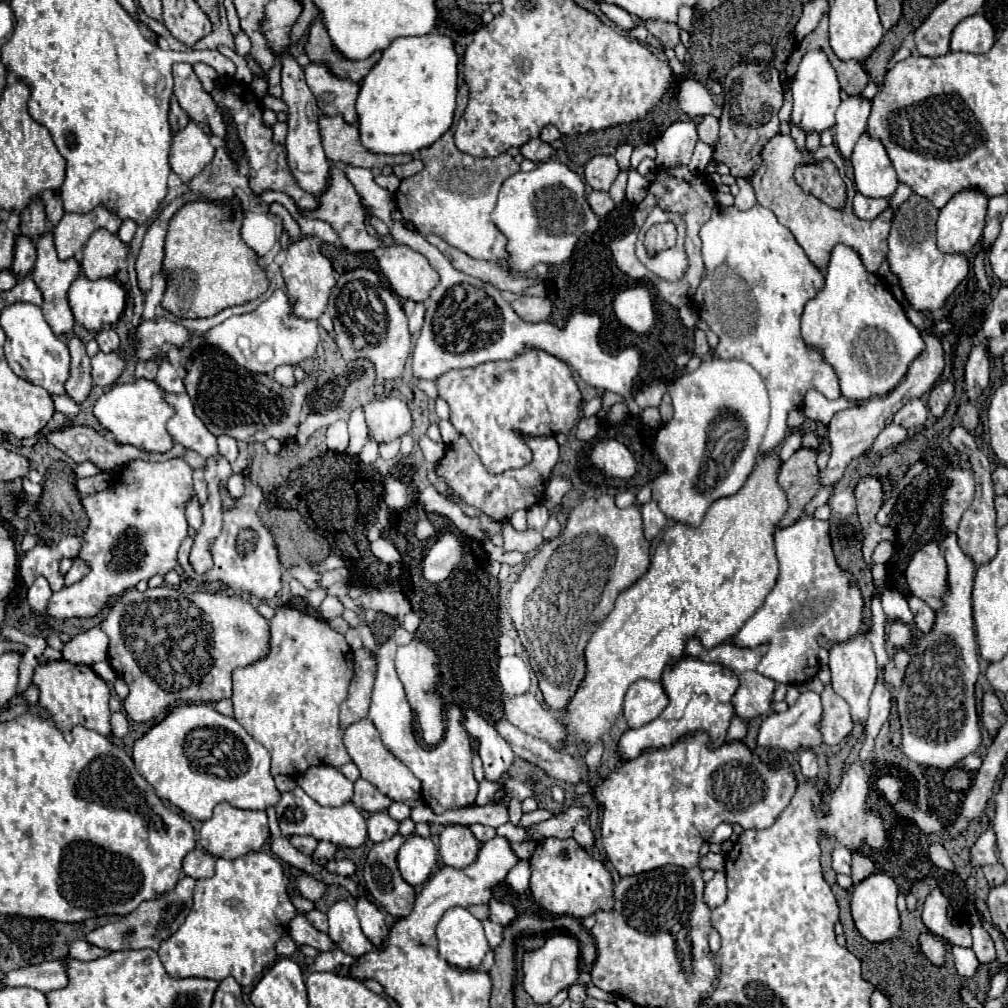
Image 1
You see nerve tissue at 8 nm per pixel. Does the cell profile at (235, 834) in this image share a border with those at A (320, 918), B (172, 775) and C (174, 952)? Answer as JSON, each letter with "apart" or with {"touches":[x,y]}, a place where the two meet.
{"A":"apart","B":{"touches":[234,806]},"C":{"touches":[239,856]}}

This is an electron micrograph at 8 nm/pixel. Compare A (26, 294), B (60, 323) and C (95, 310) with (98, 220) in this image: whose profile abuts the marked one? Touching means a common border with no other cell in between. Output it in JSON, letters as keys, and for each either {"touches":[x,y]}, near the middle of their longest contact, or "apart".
{"A":"apart","B":{"touches":[55,248]},"C":"apart"}

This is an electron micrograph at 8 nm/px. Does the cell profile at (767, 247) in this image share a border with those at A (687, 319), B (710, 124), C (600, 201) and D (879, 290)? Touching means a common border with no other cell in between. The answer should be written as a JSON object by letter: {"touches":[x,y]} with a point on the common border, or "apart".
{"A":{"touches":[695,310]},"B":"apart","C":"apart","D":{"touches":[815,346]}}

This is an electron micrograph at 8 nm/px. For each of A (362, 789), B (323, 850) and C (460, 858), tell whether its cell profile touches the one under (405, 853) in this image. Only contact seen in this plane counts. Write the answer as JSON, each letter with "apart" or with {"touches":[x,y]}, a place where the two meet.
{"A":"apart","B":"apart","C":{"touches":[438,852]}}

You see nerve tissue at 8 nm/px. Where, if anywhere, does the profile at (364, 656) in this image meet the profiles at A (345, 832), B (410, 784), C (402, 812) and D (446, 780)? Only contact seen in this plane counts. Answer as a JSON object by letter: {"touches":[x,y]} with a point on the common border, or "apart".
{"A":"apart","B":{"touches":[355,721]},"C":"apart","D":{"touches":[373,684]}}

